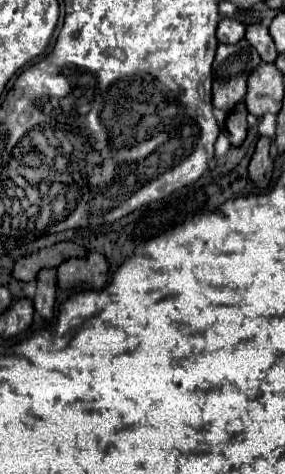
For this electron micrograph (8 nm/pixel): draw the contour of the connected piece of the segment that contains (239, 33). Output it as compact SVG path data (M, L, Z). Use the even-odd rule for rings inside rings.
M221 19L217 27L219 43L237 43L245 37L245 25L235 19Z

